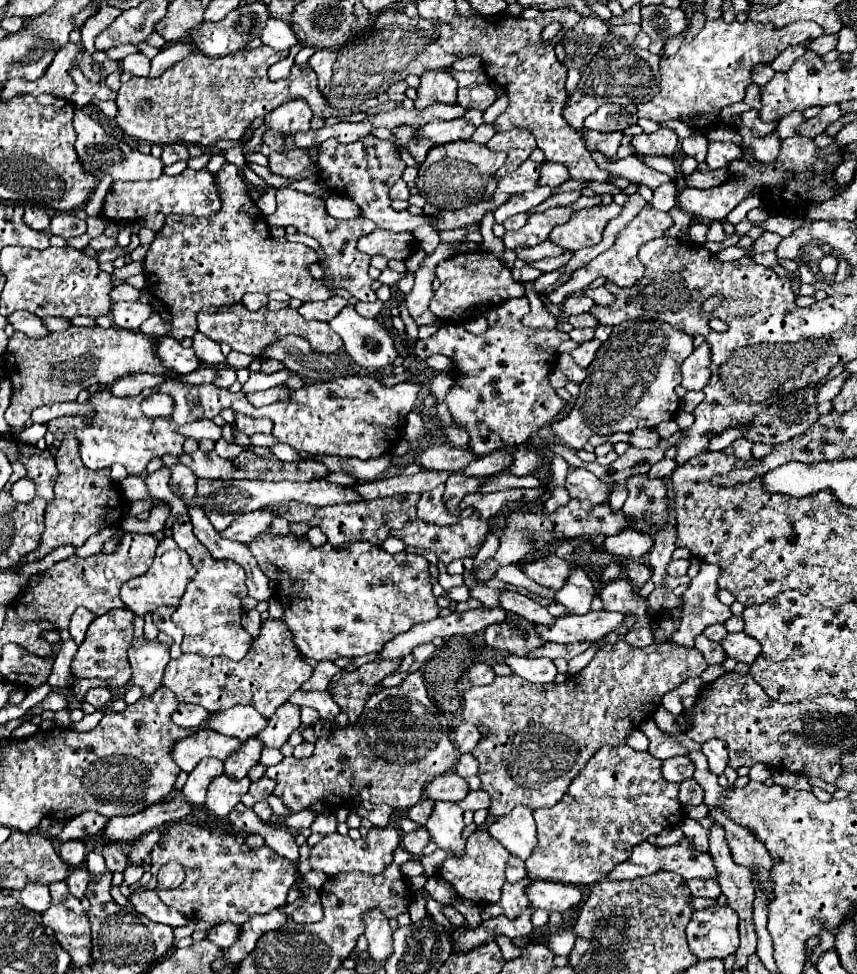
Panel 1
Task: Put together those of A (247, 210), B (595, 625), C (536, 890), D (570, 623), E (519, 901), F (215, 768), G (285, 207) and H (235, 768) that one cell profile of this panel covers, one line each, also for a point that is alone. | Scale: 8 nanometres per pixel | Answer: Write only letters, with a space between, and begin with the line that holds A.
A
B D
C
E
F
G
H

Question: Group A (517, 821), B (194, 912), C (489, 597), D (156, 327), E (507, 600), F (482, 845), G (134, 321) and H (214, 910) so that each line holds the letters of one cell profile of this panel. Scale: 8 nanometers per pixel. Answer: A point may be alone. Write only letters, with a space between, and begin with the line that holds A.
A
B H
C
D
E
F
G

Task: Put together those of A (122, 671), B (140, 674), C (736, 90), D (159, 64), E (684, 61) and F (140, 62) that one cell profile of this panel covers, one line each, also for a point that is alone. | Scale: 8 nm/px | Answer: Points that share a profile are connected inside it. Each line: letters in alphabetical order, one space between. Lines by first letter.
A
B
C E
D
F

